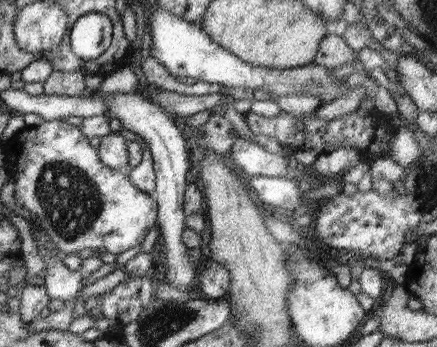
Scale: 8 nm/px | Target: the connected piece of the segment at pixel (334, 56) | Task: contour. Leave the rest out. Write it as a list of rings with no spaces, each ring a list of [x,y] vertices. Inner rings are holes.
[[[331,32],[320,41],[319,51],[313,61],[317,65],[335,69],[353,63],[358,54],[355,53],[343,37]]]

